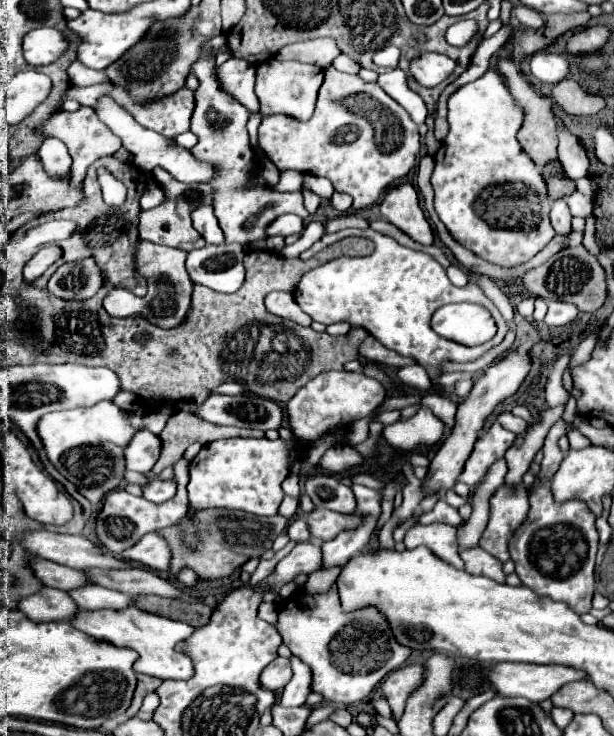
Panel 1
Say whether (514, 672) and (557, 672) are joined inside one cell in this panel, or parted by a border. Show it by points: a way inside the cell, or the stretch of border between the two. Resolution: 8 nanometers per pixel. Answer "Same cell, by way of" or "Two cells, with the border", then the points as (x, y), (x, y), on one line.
Same cell, by way of (535, 676)

